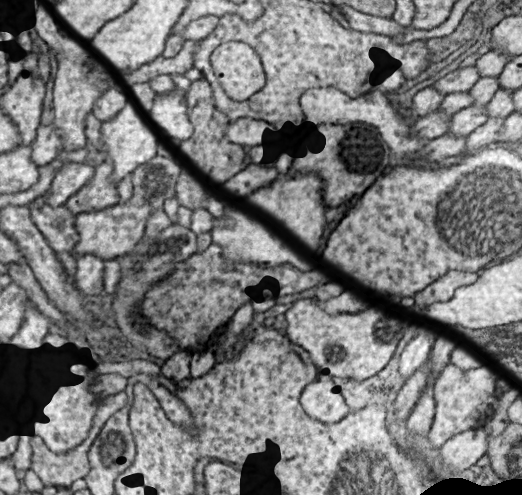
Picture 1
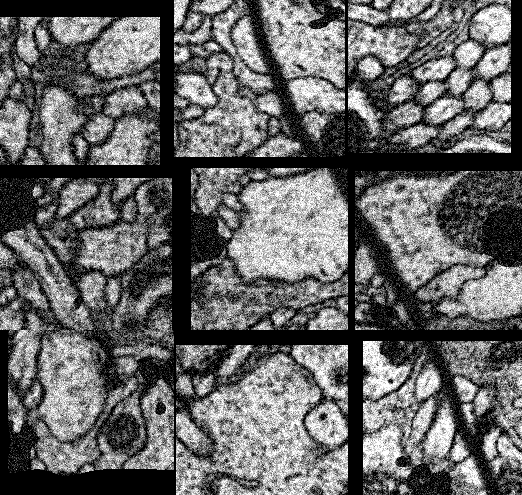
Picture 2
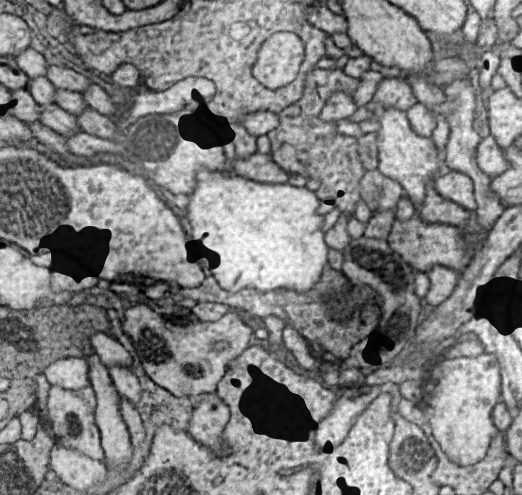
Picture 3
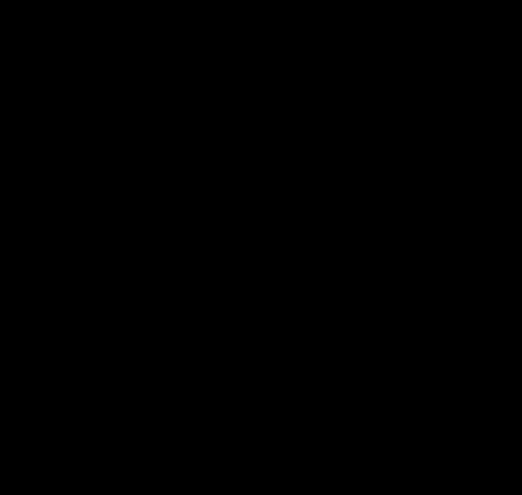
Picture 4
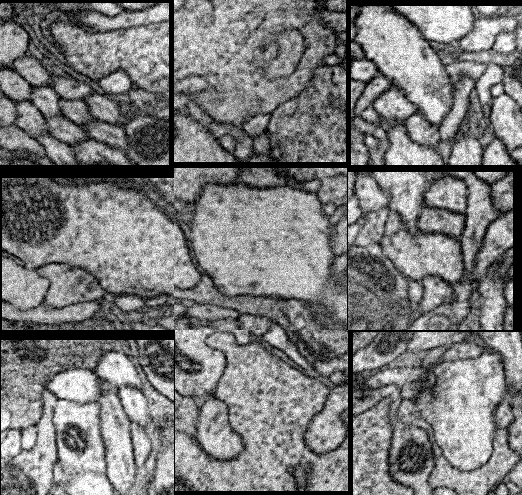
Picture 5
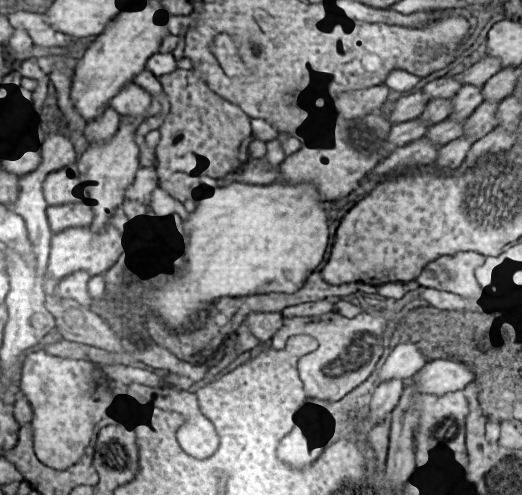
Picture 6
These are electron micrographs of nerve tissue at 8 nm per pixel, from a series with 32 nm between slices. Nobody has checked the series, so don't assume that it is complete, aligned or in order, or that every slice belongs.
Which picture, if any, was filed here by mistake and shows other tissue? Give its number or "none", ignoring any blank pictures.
none

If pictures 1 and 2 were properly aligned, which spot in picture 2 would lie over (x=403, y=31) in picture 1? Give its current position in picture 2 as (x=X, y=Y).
(x=383, y=18)

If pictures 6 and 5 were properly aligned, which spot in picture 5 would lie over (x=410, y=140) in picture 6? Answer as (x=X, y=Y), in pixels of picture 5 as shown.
(x=106, y=143)

